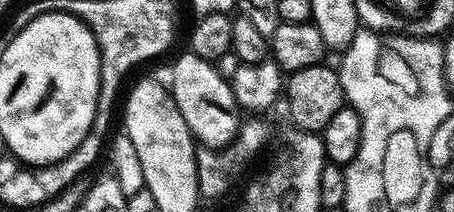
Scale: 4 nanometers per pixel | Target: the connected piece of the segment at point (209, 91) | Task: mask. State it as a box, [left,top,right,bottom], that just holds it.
[169,51,241,149]

